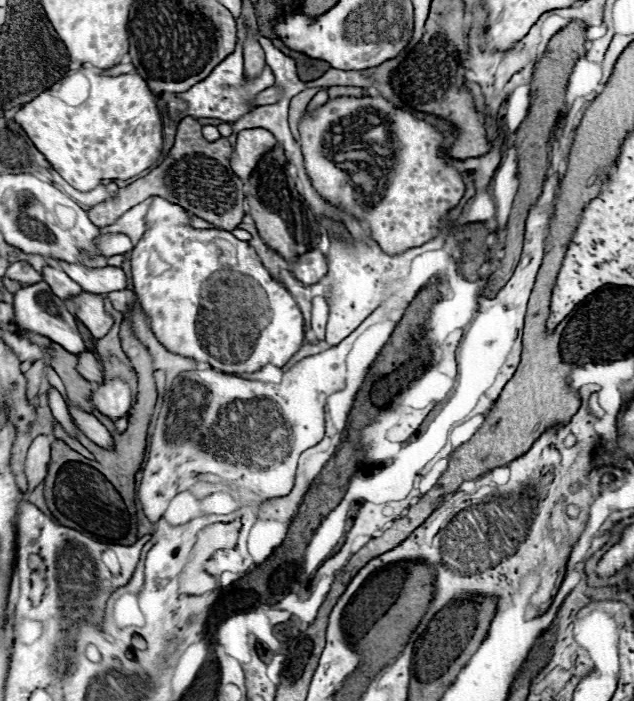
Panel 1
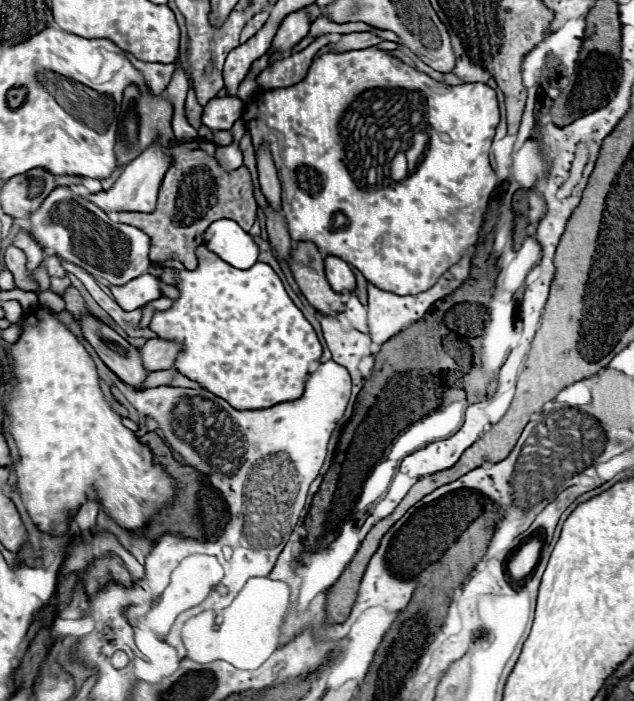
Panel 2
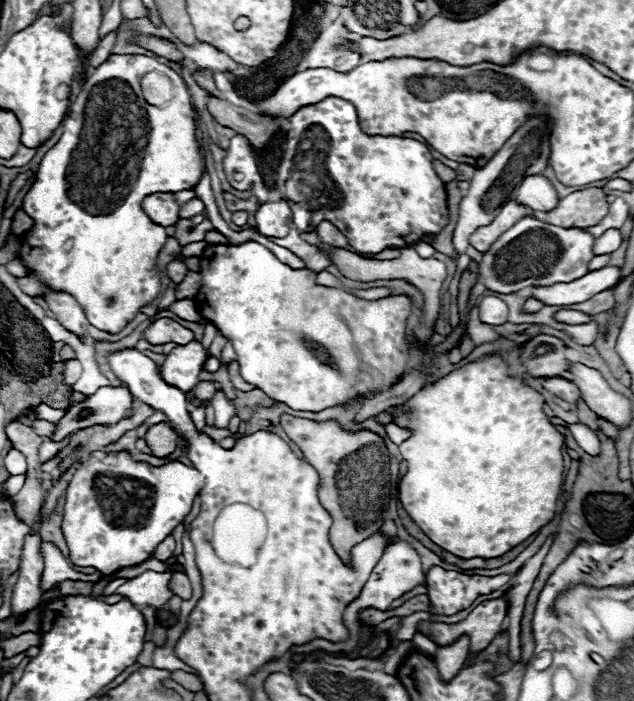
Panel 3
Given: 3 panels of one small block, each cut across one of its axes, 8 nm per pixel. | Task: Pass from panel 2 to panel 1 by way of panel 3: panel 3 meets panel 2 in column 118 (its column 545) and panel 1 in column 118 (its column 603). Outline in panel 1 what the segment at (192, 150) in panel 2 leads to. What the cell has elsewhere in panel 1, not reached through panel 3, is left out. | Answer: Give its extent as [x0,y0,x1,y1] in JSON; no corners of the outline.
[88,116,244,232]

